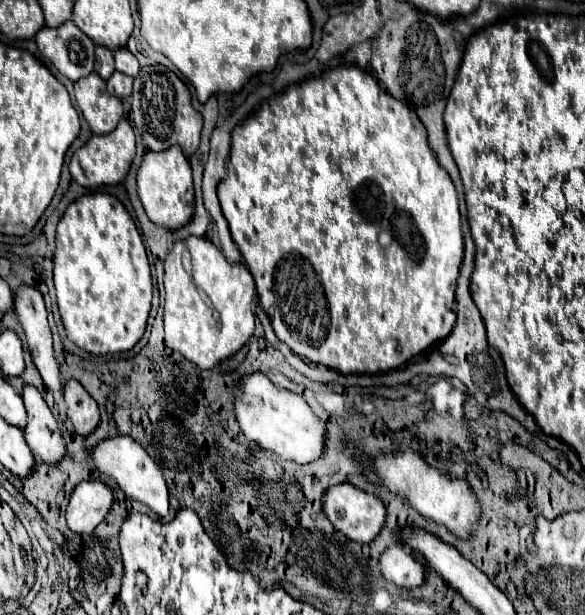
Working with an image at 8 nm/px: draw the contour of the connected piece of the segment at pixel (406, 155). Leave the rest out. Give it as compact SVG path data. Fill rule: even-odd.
M352 65L352 67L334 67L320 77L306 79L302 83L294 83L286 87L282 93L262 101L260 109L240 121L234 127L230 161L226 165L226 181L218 187L218 197L222 205L222 213L230 225L232 239L238 245L246 267L250 269L258 299L262 309L272 321L272 327L280 341L284 341L294 353L298 353L304 361L326 365L338 369L340 373L380 373L388 369L396 369L450 335L456 323L454 311L454 293L456 279L460 271L460 263L464 257L464 239L460 229L460 209L458 195L450 175L438 165L428 141L426 129L418 115L404 107L400 99L390 97L390 93L382 91L376 79ZM386 229L392 235L392 243L382 247L378 243L378 233Z

